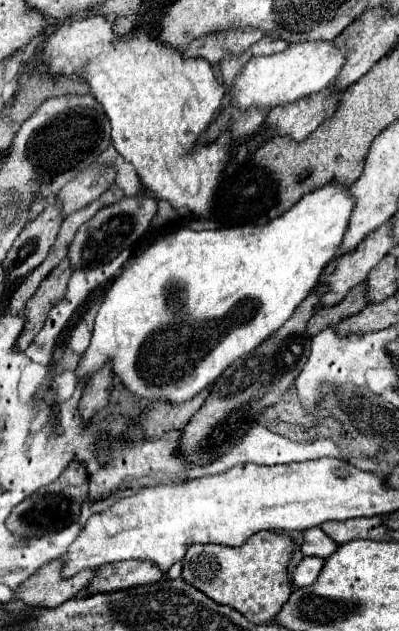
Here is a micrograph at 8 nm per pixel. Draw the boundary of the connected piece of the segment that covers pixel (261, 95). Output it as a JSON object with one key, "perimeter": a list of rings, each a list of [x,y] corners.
{"perimeter":[[[326,40],[290,44],[284,52],[270,56],[256,56],[244,66],[242,74],[234,80],[232,104],[240,110],[246,110],[250,106],[274,108],[294,102],[302,96],[326,88],[338,76],[344,62],[346,62],[346,48],[340,48],[334,42],[326,42]]]}

